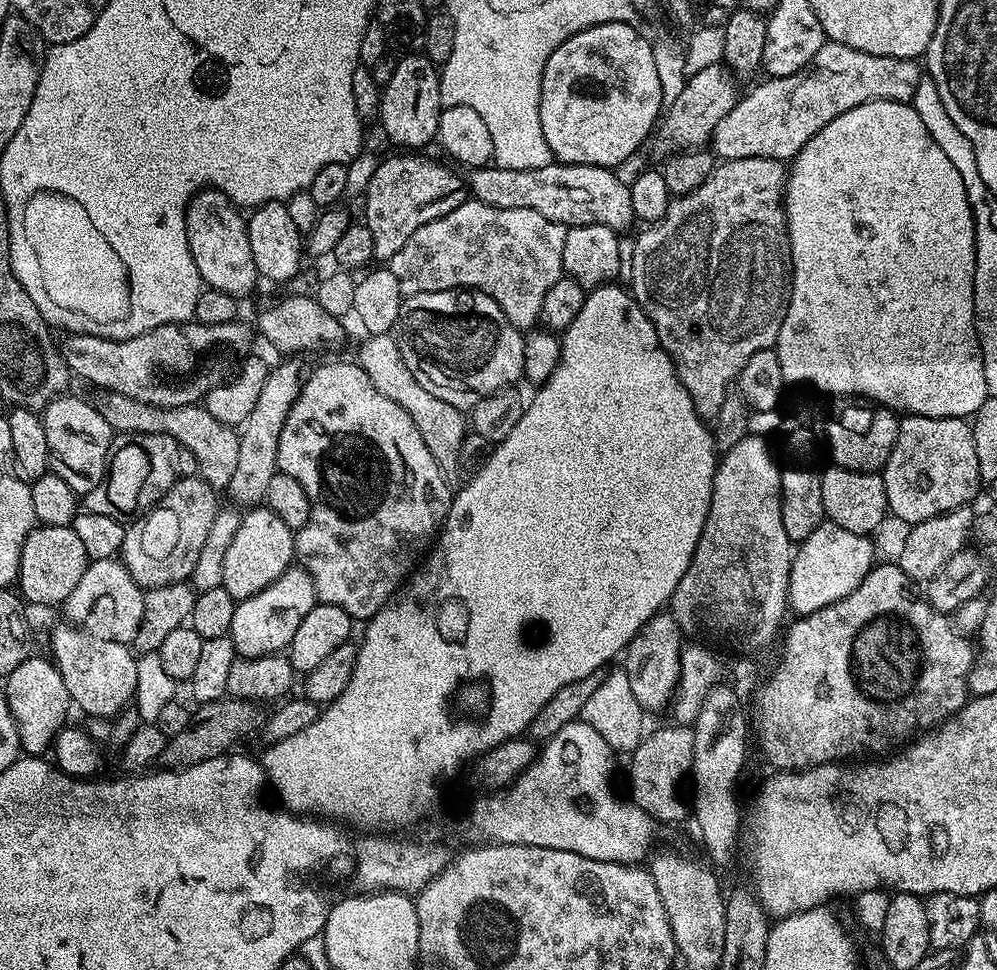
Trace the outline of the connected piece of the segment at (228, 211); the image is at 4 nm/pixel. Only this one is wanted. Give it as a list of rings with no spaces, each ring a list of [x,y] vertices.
[[[205,188],[188,204],[188,241],[194,258],[197,277],[207,287],[243,298],[258,281],[254,253],[248,241],[248,222],[245,213],[216,188]]]

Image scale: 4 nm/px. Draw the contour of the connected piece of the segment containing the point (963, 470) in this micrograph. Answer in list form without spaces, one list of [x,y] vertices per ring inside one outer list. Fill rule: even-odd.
[[[905,415],[898,426],[898,438],[882,475],[888,511],[911,526],[926,518],[971,505],[981,491],[978,454],[974,450],[972,425],[964,418],[930,418]]]

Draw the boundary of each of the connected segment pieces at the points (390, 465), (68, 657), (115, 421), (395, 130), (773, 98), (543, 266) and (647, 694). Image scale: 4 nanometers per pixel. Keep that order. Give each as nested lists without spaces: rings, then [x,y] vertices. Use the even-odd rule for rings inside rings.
[[[356,362],[324,364],[313,376],[311,373],[305,379],[304,388],[294,402],[294,406],[282,426],[282,434],[278,438],[276,467],[279,471],[290,474],[290,478],[298,478],[302,490],[306,490],[306,498],[312,507],[306,526],[295,533],[295,559],[310,574],[310,578],[314,578],[317,601],[322,604],[333,604],[346,610],[346,614],[356,622],[371,620],[372,615],[387,600],[391,600],[396,595],[398,589],[405,583],[406,577],[413,571],[414,565],[425,555],[426,549],[439,533],[445,518],[448,517],[448,507],[452,505],[454,495],[453,489],[449,488],[447,482],[444,481],[444,475],[438,462],[434,462],[434,454],[430,454],[426,442],[422,442],[422,434],[418,430],[418,426],[414,426],[410,414],[406,414],[406,410],[402,410],[402,406],[398,406],[398,402],[390,402],[390,398],[386,398],[386,394],[379,392],[370,382],[368,375],[360,369],[359,363]]]
[[[71,622],[57,623],[51,629],[54,663],[66,682],[68,699],[85,712],[85,717],[115,718],[123,708],[133,703],[138,682],[137,657],[133,649],[106,638],[98,638],[85,628],[77,628]]]
[[[101,391],[94,403],[98,414],[106,418],[113,433],[121,432],[162,432],[176,437],[192,451],[196,459],[199,475],[211,488],[226,490],[230,486],[230,478],[234,478],[234,469],[238,462],[238,446],[240,437],[237,429],[230,424],[218,422],[199,403],[183,404],[180,408],[158,408],[155,404],[140,404],[117,392]]]
[[[404,54],[396,61],[394,78],[390,78],[388,84],[383,85],[380,96],[380,124],[384,132],[396,144],[401,144],[404,150],[420,150],[423,144],[433,143],[436,140],[438,130],[438,118],[440,117],[440,78],[437,65],[433,64],[423,54]]]
[[[825,42],[824,45],[814,54],[814,58],[809,61],[804,68],[792,73],[786,77],[764,78],[757,88],[752,88],[748,93],[741,95],[737,99],[736,104],[728,114],[716,126],[714,126],[713,134],[710,139],[710,148],[713,153],[721,161],[737,160],[738,158],[770,158],[781,162],[791,161],[792,157],[799,152],[800,148],[810,138],[814,138],[814,134],[818,134],[818,130],[822,130],[822,126],[826,126],[830,122],[834,122],[834,118],[838,118],[838,114],[842,114],[846,110],[854,110],[854,106],[862,106],[871,100],[899,100],[901,102],[911,101],[914,90],[918,90],[918,82],[922,78],[922,68],[916,60],[907,60],[906,58],[894,58],[893,56],[879,56],[878,54],[870,54],[862,50],[854,50],[845,44],[834,44]]]
[[[469,198],[462,206],[450,210],[450,214],[434,218],[434,222],[426,222],[426,226],[414,230],[414,234],[410,234],[406,241],[406,246],[402,246],[402,250],[392,256],[390,269],[394,277],[398,278],[403,297],[453,290],[484,292],[487,296],[492,296],[494,302],[498,302],[502,314],[506,314],[515,328],[528,330],[539,321],[546,290],[550,290],[550,286],[554,286],[554,282],[565,275],[562,246],[566,243],[567,233],[565,225],[550,222],[550,218],[542,218],[538,210],[499,208]]]
[[[657,614],[648,619],[642,630],[628,643],[627,667],[631,669],[634,698],[644,708],[645,713],[660,712],[671,705],[676,687],[680,685],[680,650],[682,647],[682,629],[676,617],[671,614]]]

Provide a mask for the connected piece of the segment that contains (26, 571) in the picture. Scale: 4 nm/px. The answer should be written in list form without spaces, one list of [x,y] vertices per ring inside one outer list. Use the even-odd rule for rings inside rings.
[[[45,524],[32,529],[22,546],[22,558],[20,559],[20,579],[18,592],[28,604],[50,604],[53,606],[63,605],[65,598],[82,582],[82,574],[88,569],[90,561],[86,552],[86,546],[73,528],[62,526],[50,526]]]

